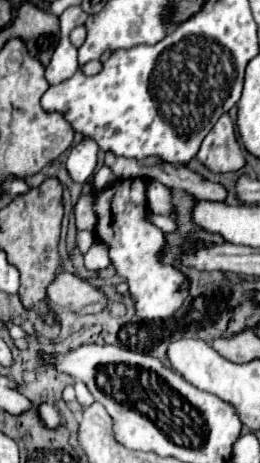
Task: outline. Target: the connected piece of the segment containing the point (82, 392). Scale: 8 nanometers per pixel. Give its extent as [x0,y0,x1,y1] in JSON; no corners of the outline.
[74,382,92,406]

